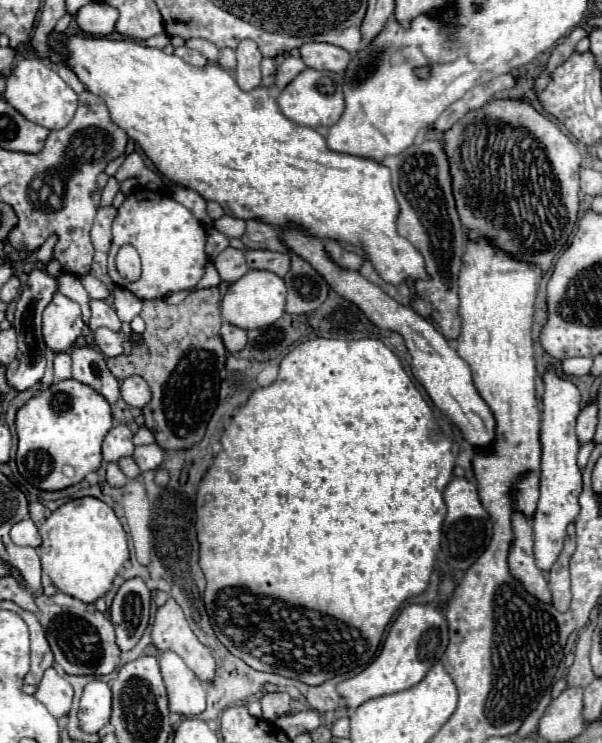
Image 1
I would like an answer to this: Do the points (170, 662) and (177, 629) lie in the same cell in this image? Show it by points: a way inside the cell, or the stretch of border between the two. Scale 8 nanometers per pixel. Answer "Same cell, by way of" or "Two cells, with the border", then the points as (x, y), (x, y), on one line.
Two cells, with the border (163, 652), (177, 653), (187, 664), (187, 667), (202, 682), (206, 682), (208, 686)

